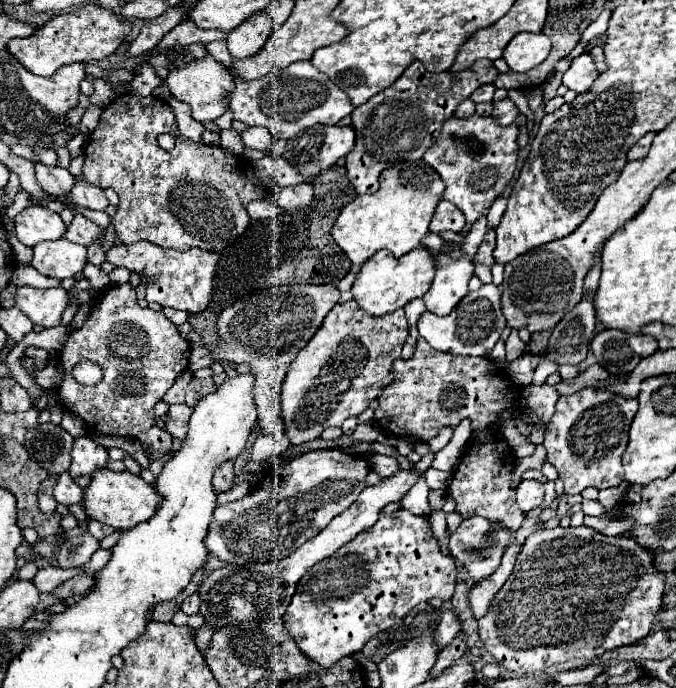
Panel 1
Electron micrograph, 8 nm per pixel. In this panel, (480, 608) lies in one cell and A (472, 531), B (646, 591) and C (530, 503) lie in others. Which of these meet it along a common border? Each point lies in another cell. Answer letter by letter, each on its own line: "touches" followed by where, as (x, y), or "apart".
A: touches (496, 569)
B: touches (502, 585)
C: apart

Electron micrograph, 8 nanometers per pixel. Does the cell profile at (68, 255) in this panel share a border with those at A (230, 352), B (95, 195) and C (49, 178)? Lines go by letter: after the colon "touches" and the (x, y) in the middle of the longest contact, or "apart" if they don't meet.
A: apart
B: apart
C: apart

